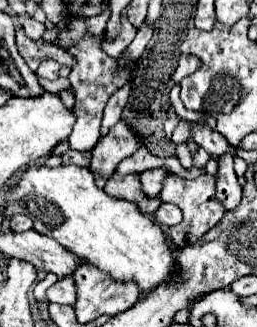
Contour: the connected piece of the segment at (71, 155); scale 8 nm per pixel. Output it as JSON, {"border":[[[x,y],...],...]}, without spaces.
{"border":[[[69,149],[67,153],[61,155],[61,161],[63,161],[65,165],[75,163],[75,165],[81,165],[81,167],[85,165],[85,167],[87,167],[87,165],[91,163],[91,153],[89,153],[89,151],[83,151],[83,153],[81,153],[81,151],[73,151],[73,149]]]}

